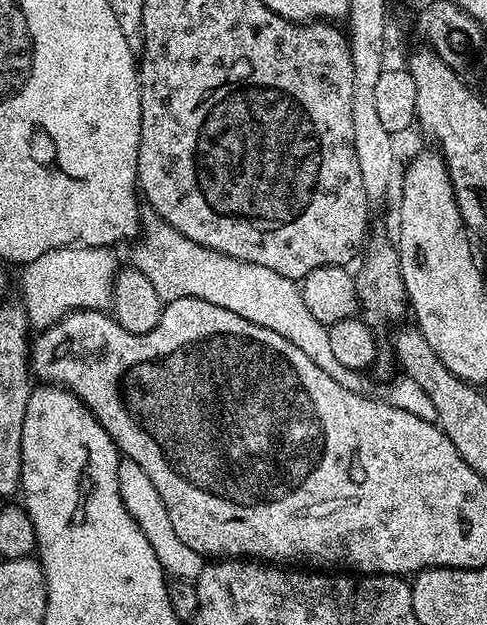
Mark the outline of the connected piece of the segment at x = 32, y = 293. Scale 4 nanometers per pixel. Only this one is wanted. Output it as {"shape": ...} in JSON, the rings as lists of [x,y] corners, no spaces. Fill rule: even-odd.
{"shape":[[[53,248],[48,254],[40,254],[32,262],[21,265],[22,297],[20,302],[30,318],[30,327],[34,330],[51,328],[60,318],[70,312],[100,312],[111,307],[114,277],[120,269],[120,262],[114,257],[115,249],[109,248]]]}

